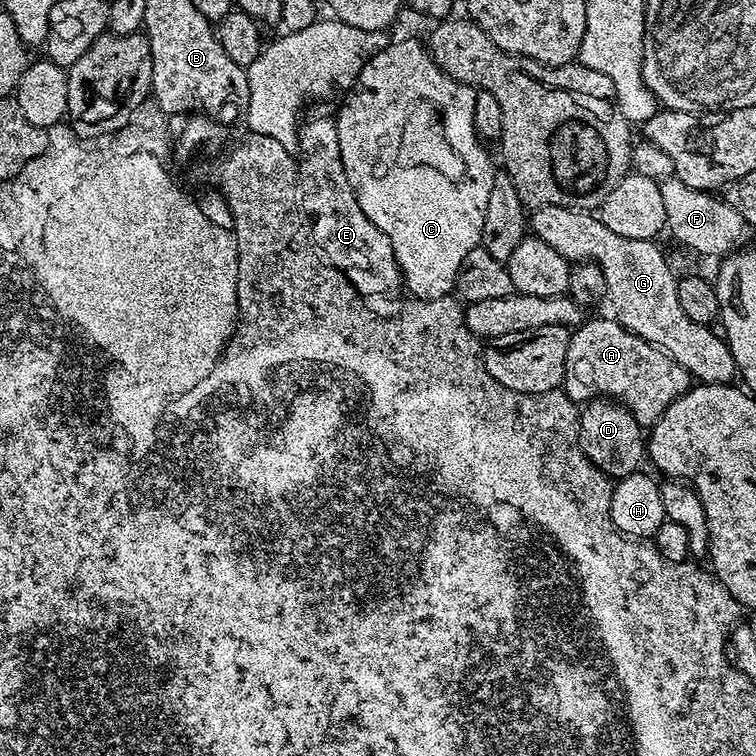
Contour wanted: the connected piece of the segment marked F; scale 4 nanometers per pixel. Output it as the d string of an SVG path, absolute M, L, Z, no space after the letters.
M669 178L660 184L662 203L666 205L666 228L680 244L685 244L700 256L723 258L739 249L744 235L750 232L749 225L727 201L719 195L686 186L686 182Z

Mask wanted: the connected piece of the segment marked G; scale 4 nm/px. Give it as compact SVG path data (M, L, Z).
M562 206L531 209L530 232L570 262L597 264L606 278L606 300L612 303L614 319L638 338L663 350L688 371L693 381L732 384L737 379L734 354L728 341L715 327L694 322L682 310L676 289L677 273L672 273L656 240L622 238L622 234L614 234L610 226L603 224L599 215Z

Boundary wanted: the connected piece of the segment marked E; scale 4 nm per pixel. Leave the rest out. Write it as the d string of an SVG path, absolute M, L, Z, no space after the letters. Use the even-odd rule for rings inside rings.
M329 115L312 116L307 120L308 117L299 125L296 134L296 194L311 243L327 263L355 286L361 297L401 291L402 273L394 258L394 246L390 246L390 238L386 238L386 234L362 214L354 190L347 181L342 154L338 150L335 119Z

